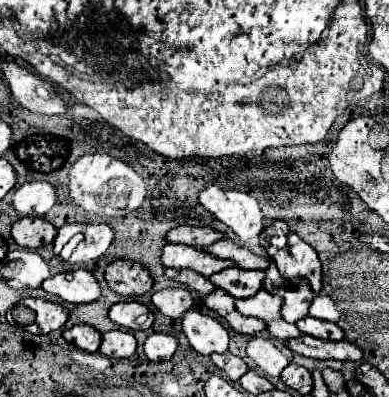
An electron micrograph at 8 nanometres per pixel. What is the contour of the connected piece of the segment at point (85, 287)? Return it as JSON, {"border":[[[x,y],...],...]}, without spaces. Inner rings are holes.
{"border":[[[67,270],[67,272],[59,272],[51,278],[47,278],[41,286],[41,290],[45,290],[47,294],[59,296],[63,302],[69,304],[85,304],[85,302],[93,302],[101,296],[99,284],[93,278],[93,274],[89,270]]]}

